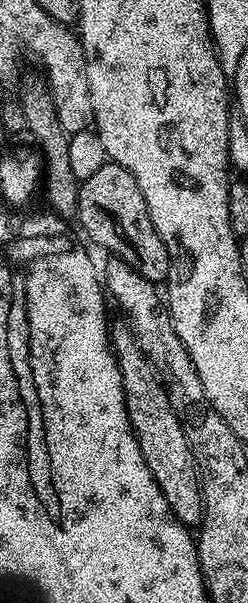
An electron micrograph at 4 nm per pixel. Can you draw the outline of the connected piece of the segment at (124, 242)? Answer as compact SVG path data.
M113 162L104 163L96 174L79 183L76 220L82 223L83 230L100 247L110 251L111 257L128 262L128 266L144 274L144 278L162 282L170 273L168 246L164 246L160 234L156 234L144 194L140 194L136 178L132 178L124 166Z

